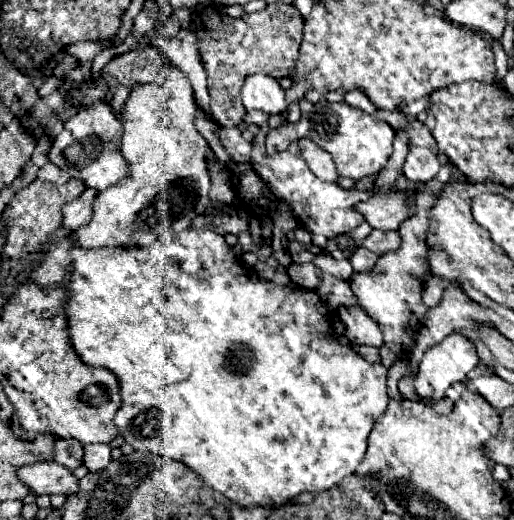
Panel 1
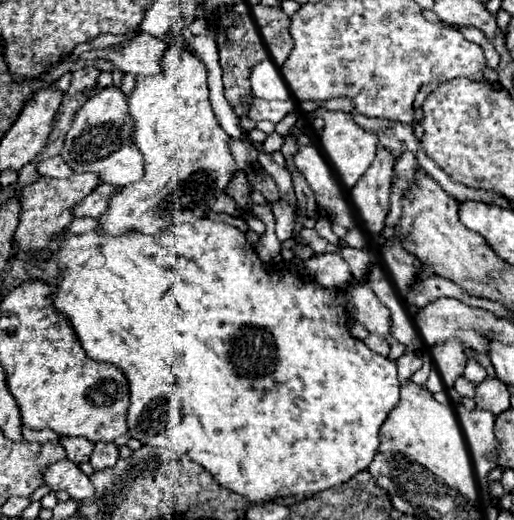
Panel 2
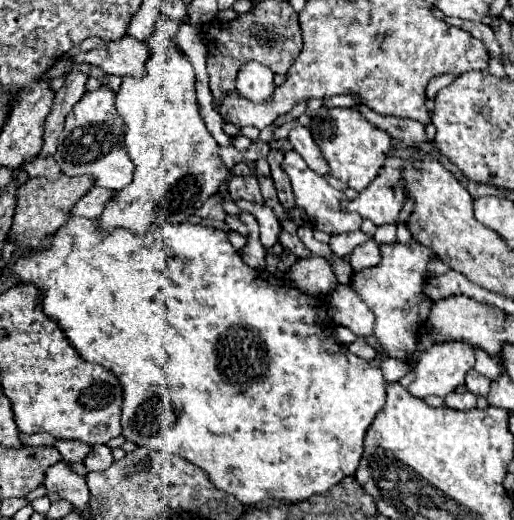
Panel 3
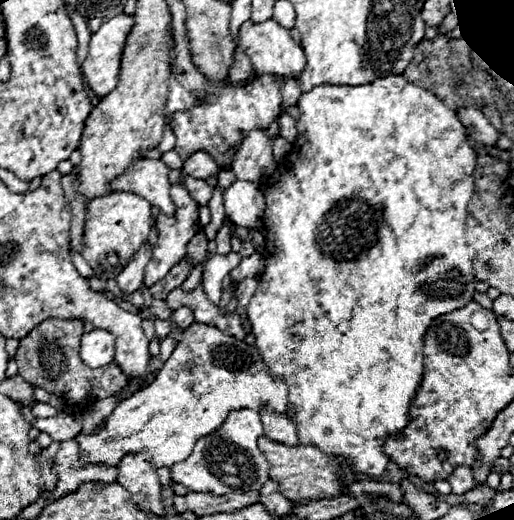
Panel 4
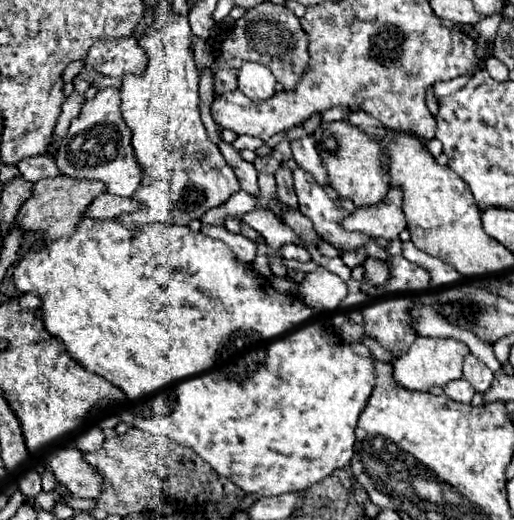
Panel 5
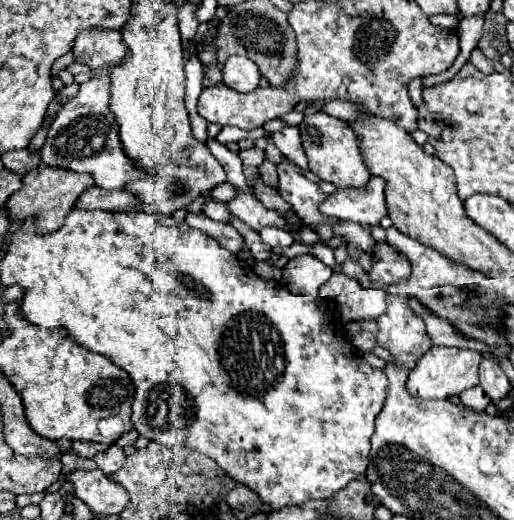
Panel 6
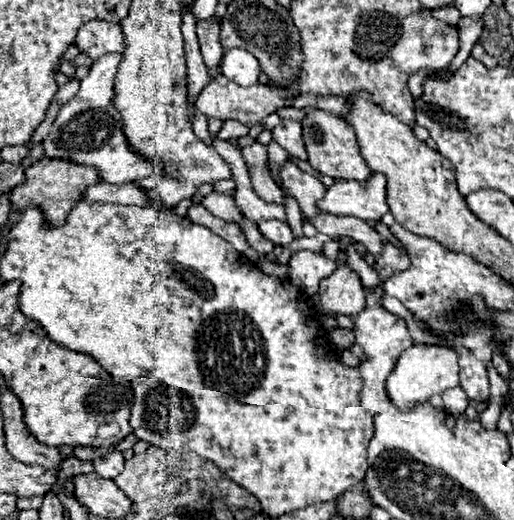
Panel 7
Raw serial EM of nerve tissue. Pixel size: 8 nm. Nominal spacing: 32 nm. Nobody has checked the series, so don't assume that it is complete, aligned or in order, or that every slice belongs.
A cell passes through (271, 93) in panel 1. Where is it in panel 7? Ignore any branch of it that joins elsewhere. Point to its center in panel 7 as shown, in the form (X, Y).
(240, 67)

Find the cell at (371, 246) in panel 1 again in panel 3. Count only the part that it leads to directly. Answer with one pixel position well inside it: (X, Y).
(386, 234)

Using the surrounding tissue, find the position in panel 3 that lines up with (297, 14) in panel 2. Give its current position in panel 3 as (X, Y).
(306, 11)

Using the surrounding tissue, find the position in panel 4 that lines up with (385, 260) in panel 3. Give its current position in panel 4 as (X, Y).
(197, 147)

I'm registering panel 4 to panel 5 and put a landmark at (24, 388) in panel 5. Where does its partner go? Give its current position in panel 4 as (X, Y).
(467, 422)

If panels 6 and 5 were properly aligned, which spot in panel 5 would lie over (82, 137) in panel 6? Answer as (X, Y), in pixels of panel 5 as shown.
(96, 143)

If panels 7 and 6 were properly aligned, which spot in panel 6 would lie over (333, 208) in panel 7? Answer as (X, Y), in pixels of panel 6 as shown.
(331, 212)

